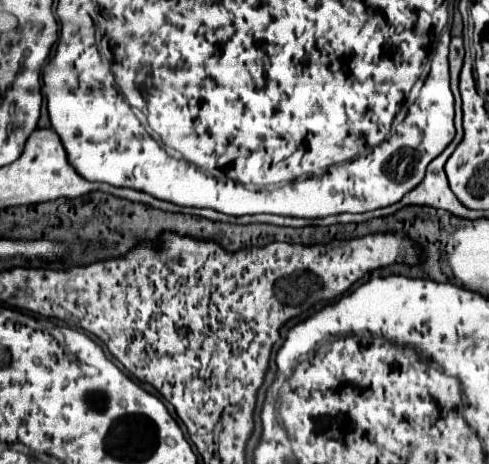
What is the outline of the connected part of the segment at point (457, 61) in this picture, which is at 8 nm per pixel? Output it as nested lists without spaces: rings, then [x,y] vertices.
[[[453,37],[451,45],[449,45],[449,71],[451,71],[451,87],[453,91],[457,91],[457,79],[459,79],[459,71],[463,65],[463,39],[461,37]]]

